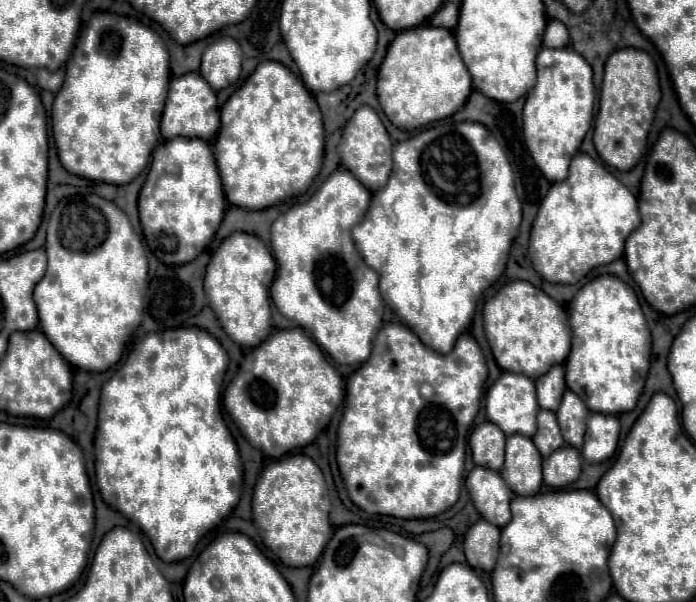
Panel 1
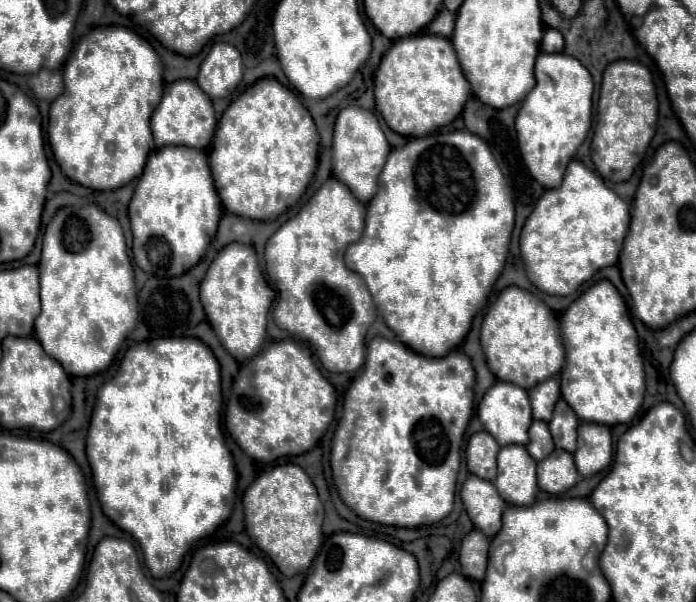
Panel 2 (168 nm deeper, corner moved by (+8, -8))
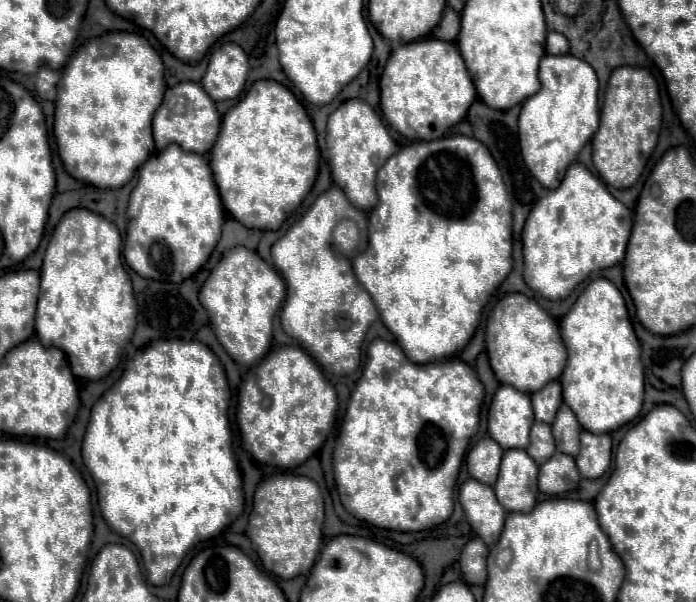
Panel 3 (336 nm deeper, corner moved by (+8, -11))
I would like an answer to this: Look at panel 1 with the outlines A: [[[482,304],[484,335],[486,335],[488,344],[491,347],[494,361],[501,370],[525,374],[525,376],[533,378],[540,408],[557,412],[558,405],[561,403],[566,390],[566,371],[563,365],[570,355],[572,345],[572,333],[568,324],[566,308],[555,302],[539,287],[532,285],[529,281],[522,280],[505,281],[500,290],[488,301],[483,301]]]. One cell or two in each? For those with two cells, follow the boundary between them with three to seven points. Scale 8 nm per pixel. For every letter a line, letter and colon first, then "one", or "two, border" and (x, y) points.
A: two, border (562, 365), (555, 364), (546, 372), (533, 379)

